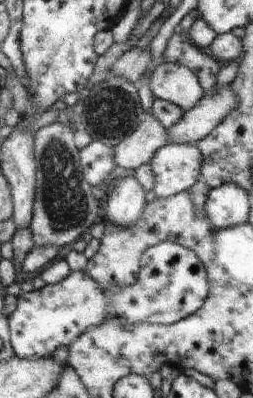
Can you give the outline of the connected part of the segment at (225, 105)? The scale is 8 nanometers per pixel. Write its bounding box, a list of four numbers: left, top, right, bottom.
[167,86,235,144]

